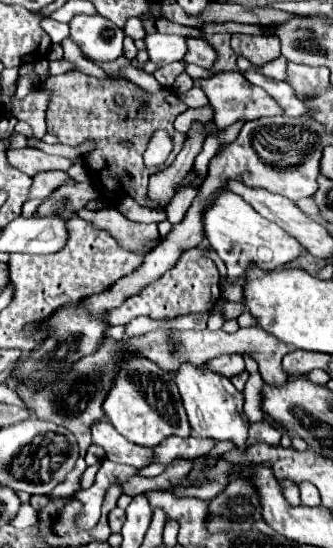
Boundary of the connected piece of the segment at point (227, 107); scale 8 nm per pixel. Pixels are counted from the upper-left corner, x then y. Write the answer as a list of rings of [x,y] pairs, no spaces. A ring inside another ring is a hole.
[[[233,71],[233,73],[215,73],[209,79],[199,79],[199,87],[203,89],[203,93],[207,95],[211,107],[215,109],[215,125],[223,131],[227,129],[231,123],[235,123],[237,119],[259,119],[263,115],[281,115],[283,109],[277,101],[273,101],[265,91],[257,89],[255,85],[249,85],[249,81],[245,81],[243,73]]]

